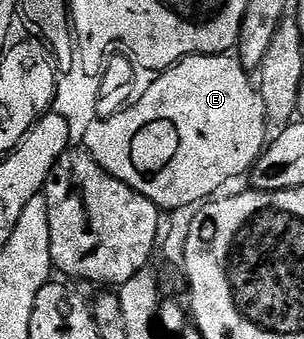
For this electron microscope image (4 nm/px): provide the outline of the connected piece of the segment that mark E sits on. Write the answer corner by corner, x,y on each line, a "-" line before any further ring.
231,54
188,55
167,71
159,72
133,107
117,110
108,119
97,118
96,123
90,124
84,131
83,150
98,161
102,169
165,212
191,203
203,204
231,179
247,176
266,146
264,106
259,90
248,84
248,75
239,58

